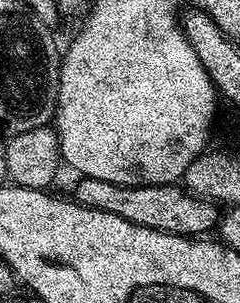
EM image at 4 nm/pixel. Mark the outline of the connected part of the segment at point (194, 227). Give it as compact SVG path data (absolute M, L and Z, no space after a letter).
M95 178L77 179L74 186L73 201L82 206L96 208L104 212L112 212L112 216L120 216L137 226L163 230L169 234L184 234L187 236L206 236L210 229L220 222L220 210L215 203L198 198L189 190L178 184L168 186L121 186L108 184Z

